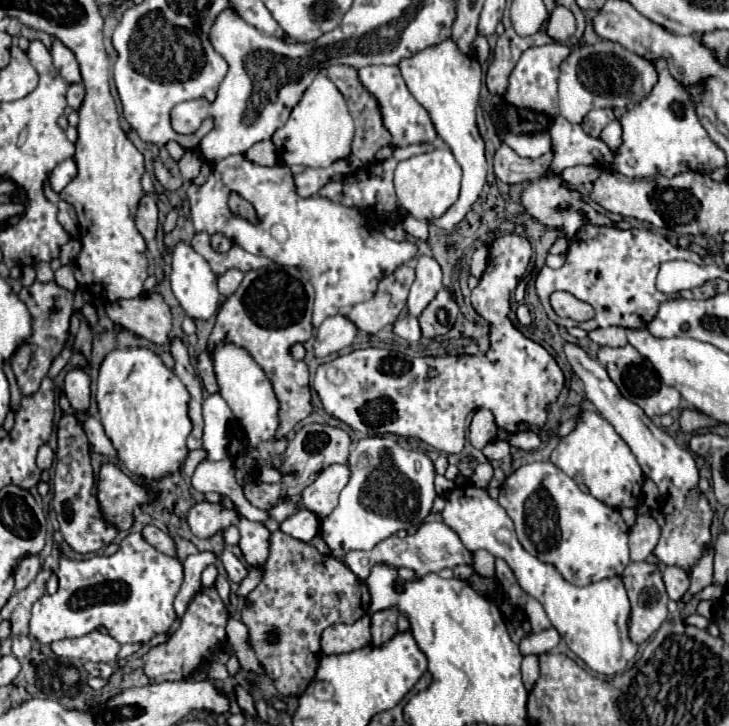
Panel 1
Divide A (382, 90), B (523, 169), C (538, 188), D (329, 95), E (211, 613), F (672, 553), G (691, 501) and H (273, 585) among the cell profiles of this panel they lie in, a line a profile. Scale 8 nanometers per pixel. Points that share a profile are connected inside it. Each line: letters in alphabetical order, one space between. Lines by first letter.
A
B
C
D
E
F G
H

